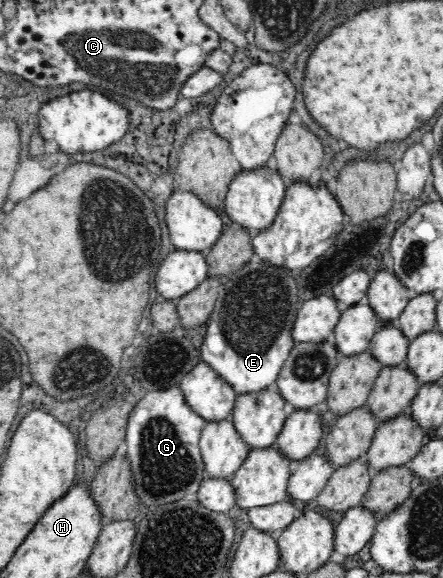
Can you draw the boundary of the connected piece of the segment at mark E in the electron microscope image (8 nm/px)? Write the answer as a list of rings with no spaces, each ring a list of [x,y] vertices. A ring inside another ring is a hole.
[[[254,253],[246,266],[220,277],[221,287],[218,289],[214,310],[206,322],[207,331],[201,352],[203,361],[227,381],[237,396],[264,391],[274,383],[293,349],[291,330],[300,306],[298,306],[298,286],[290,276],[290,272],[294,273],[294,270],[272,266]]]

